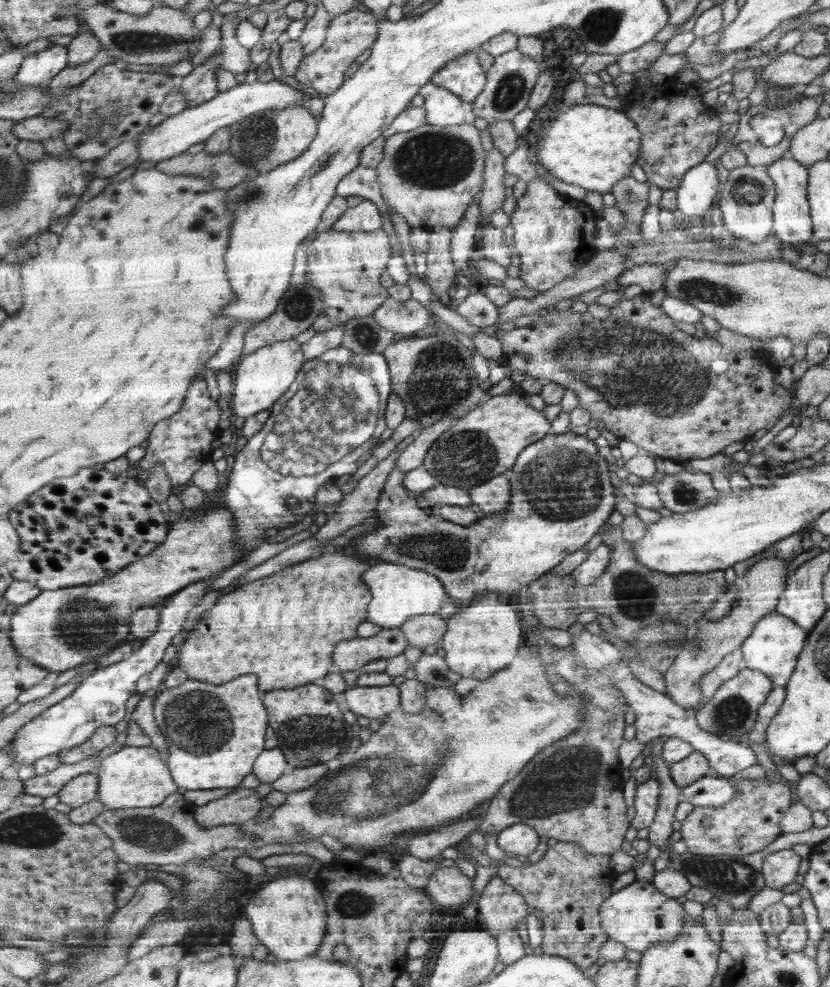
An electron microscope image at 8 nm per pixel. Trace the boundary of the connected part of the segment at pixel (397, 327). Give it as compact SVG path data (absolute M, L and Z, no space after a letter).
M387 298L373 312L376 322L382 327L395 332L398 338L401 334L412 334L428 326L428 310L416 299L399 301Z

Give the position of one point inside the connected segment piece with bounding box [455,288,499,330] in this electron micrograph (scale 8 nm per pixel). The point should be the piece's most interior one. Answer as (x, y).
(477, 308)

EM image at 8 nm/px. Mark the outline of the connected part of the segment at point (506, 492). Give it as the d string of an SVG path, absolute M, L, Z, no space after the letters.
M496 476L488 480L486 484L480 484L478 488L470 490L472 503L480 508L481 516L501 514L509 507L512 495L512 485L506 476Z

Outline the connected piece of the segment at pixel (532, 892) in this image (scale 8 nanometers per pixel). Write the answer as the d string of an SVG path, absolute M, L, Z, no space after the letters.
M558 841L551 846L544 856L534 864L526 867L514 868L510 865L500 865L498 876L505 884L512 886L521 894L529 906L529 914L538 916L542 922L544 955L560 956L570 959L579 969L588 969L601 956L601 949L608 940L608 935L601 924L600 909L606 899L609 899L612 890L610 882L616 880L616 874L610 870L611 855L597 855L587 853L578 843Z

